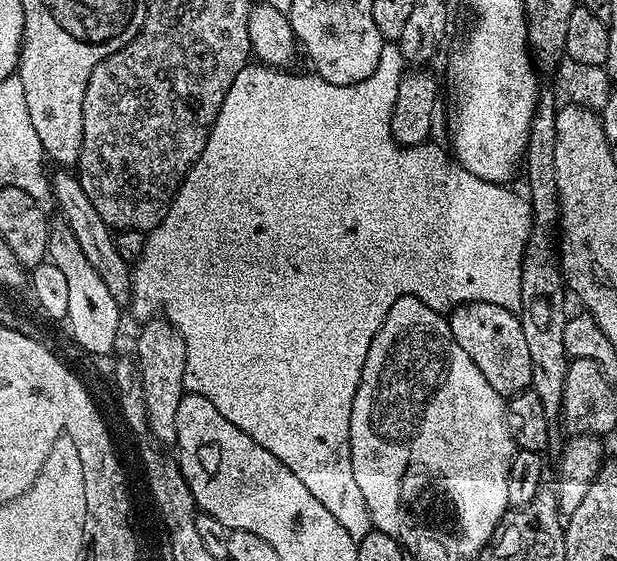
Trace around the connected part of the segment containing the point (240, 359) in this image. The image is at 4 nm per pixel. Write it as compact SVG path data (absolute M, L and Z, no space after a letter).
M384 44L380 67L363 83L363 88L372 92L364 105L364 133L332 133L332 129L340 129L351 123L352 113L344 108L348 101L359 99L361 86L335 85L315 75L295 77L292 73L284 72L288 71L277 71L264 63L249 63L238 71L234 83L230 83L230 91L226 91L226 99L222 99L222 107L208 132L202 155L184 176L184 182L180 184L168 213L162 223L158 223L158 227L147 234L144 250L131 266L130 310L137 317L137 322L143 323L153 320L159 314L156 312L164 309L163 316L179 329L186 343L185 390L210 399L210 403L214 403L214 407L218 407L222 416L230 419L238 431L246 431L254 443L266 447L270 455L290 467L294 476L309 489L310 495L314 495L314 499L318 499L318 503L322 503L322 507L326 507L326 511L330 511L330 515L334 515L334 519L342 523L342 527L346 527L348 534L359 543L374 526L366 499L362 499L362 491L354 480L354 467L350 459L350 411L362 379L366 351L370 351L370 343L378 327L382 327L390 307L394 307L400 297L419 297L427 301L436 313L451 311L467 301L498 303L498 307L519 310L524 248L534 224L532 206L503 184L470 175L470 171L456 164L447 148L439 149L433 143L396 144L392 137L392 112L396 106L398 83L406 72L406 62L400 54L399 44Z

